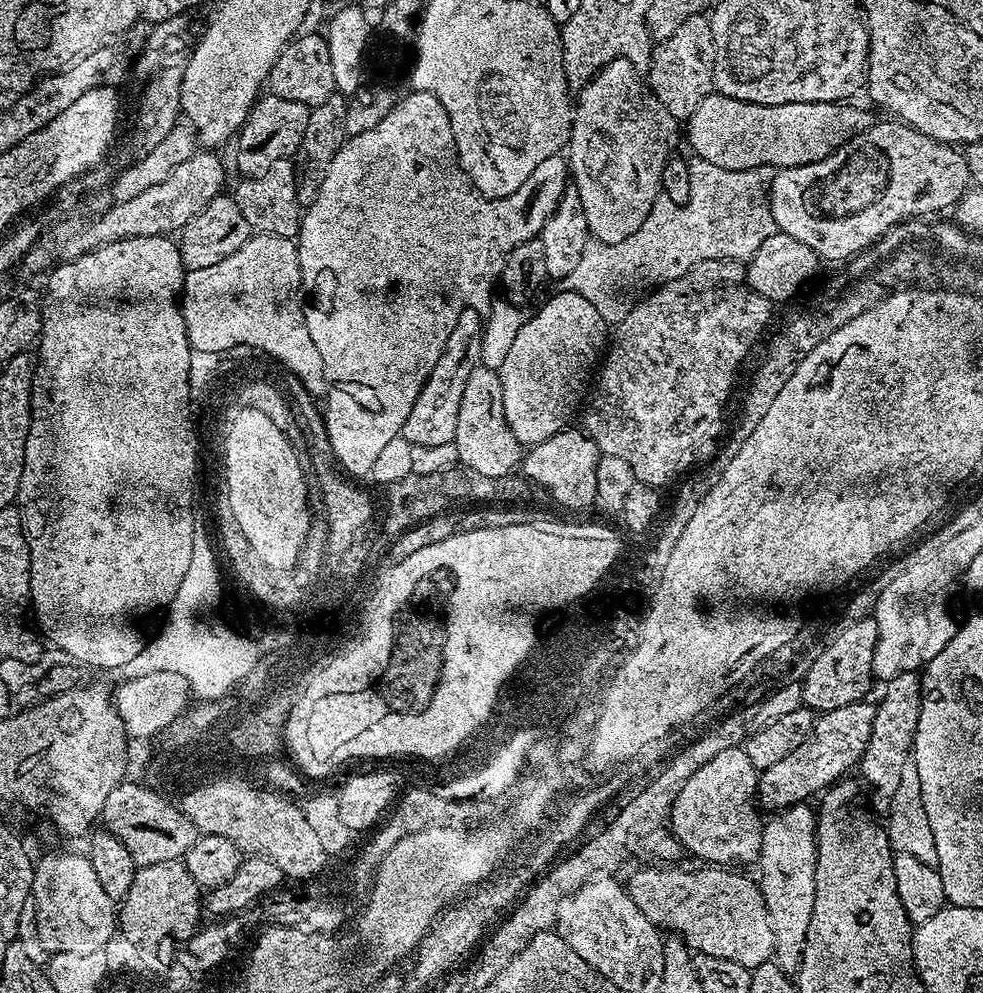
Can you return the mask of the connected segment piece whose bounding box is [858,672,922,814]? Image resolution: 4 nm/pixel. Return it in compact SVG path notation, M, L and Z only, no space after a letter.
M916 672L898 674L893 680L887 681L883 688L884 693L876 704L874 730L870 734L870 742L858 765L858 772L864 775L865 782L872 787L871 807L877 813L880 811L880 814L887 813L894 798L894 790L898 790L898 782L902 778L902 766L906 766L906 762L911 757L914 734L918 730L918 714L922 710L920 676Z

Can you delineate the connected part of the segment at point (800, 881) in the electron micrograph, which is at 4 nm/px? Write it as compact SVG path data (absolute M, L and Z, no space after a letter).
M803 802L789 808L782 808L771 813L772 816L763 821L762 846L760 847L760 876L758 883L760 893L766 902L766 910L770 918L770 926L774 930L774 961L784 973L795 974L800 971L800 963L804 957L804 947L808 941L810 918L814 914L814 898L816 897L816 817L818 815L811 803Z

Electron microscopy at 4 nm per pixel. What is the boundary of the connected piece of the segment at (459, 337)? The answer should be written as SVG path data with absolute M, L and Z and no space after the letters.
M465 310L462 314L458 314L458 322L454 326L454 330L450 334L450 338L446 338L446 346L442 350L438 362L434 362L434 370L430 370L414 406L410 406L410 414L406 414L406 422L402 426L400 435L404 436L406 442L410 442L412 446L446 446L455 441L458 430L458 406L462 406L462 394L466 391L466 381L470 378L470 370L478 367L480 358L482 320L474 313L475 311Z

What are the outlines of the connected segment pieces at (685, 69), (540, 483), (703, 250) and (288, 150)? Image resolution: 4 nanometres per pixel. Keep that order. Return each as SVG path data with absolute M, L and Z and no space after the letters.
M701 14L686 18L670 38L659 41L652 49L652 55L646 61L646 83L653 94L666 106L668 113L678 122L687 121L694 114L698 102L714 91L714 34L712 21L707 15Z
M569 426L563 432L546 438L546 442L531 445L522 456L522 472L537 489L549 492L564 508L593 507L596 501L597 469L601 458L600 447L587 432Z
M721 168L704 170L708 172L695 173L692 185L690 186L690 198L685 204L676 204L673 200L661 198L650 210L646 222L630 234L622 242L613 244L602 244L589 242L582 254L578 267L574 274L570 274L566 281L571 291L582 294L586 302L591 302L594 310L602 314L604 323L615 326L620 323L626 314L636 305L636 301L653 288L686 274L698 262L703 260L739 260L747 262L753 254L770 238L776 231L776 223L772 217L772 207L768 205L768 188L766 180L763 180L759 171L751 172L727 172Z
M264 94L253 104L252 109L248 112L246 122L241 126L238 135L235 137L236 144L236 164L240 167L240 176L247 178L250 176L261 176L274 166L274 162L292 158L298 146L302 142L302 134L306 134L306 122L310 109L302 102L289 102L287 98L278 98L271 94Z

